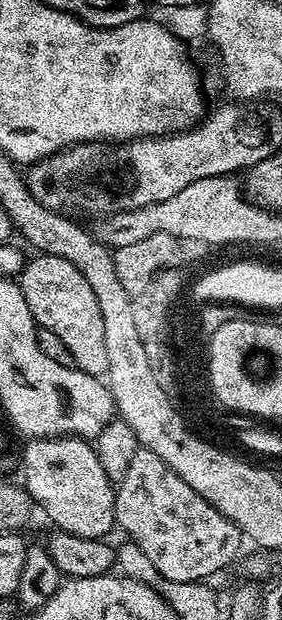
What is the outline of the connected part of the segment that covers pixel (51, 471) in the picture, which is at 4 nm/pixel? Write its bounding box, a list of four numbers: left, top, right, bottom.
[22,437,116,539]

